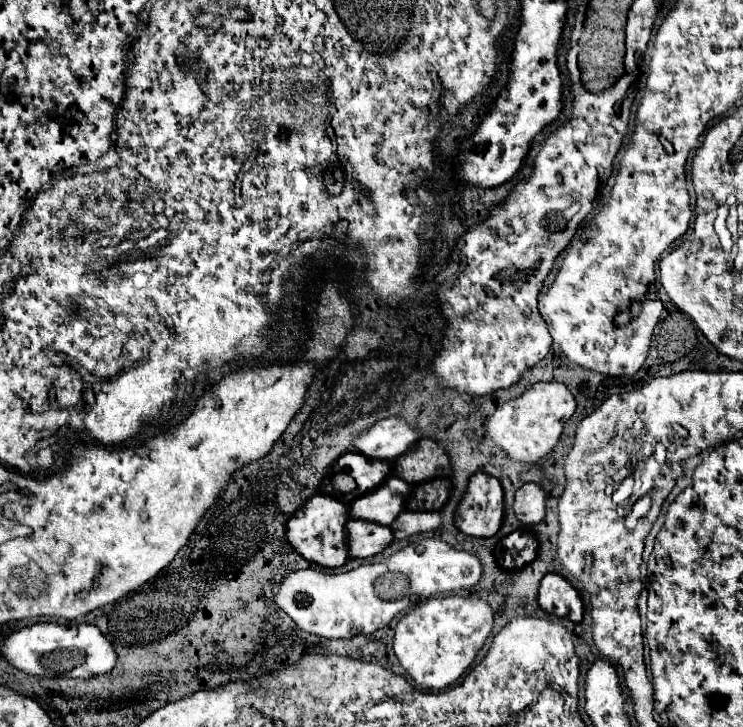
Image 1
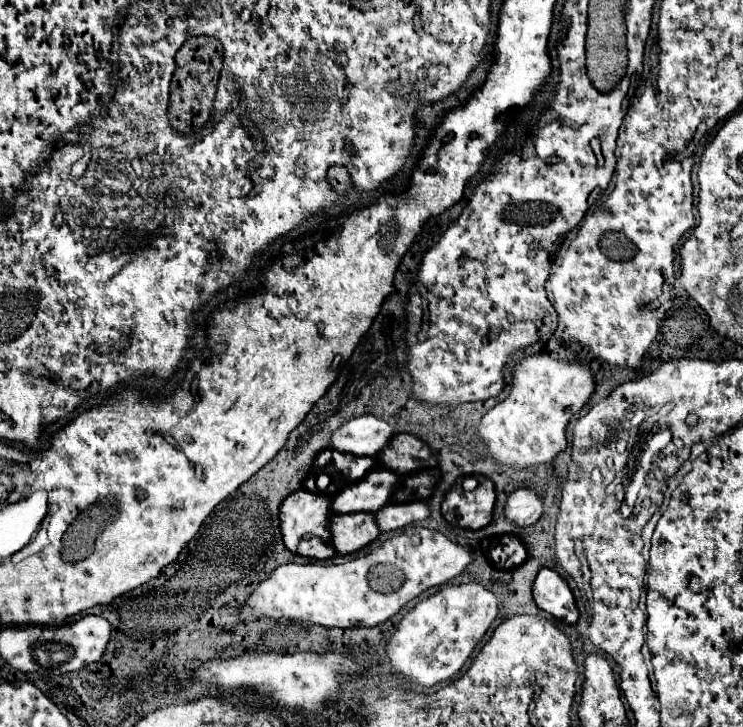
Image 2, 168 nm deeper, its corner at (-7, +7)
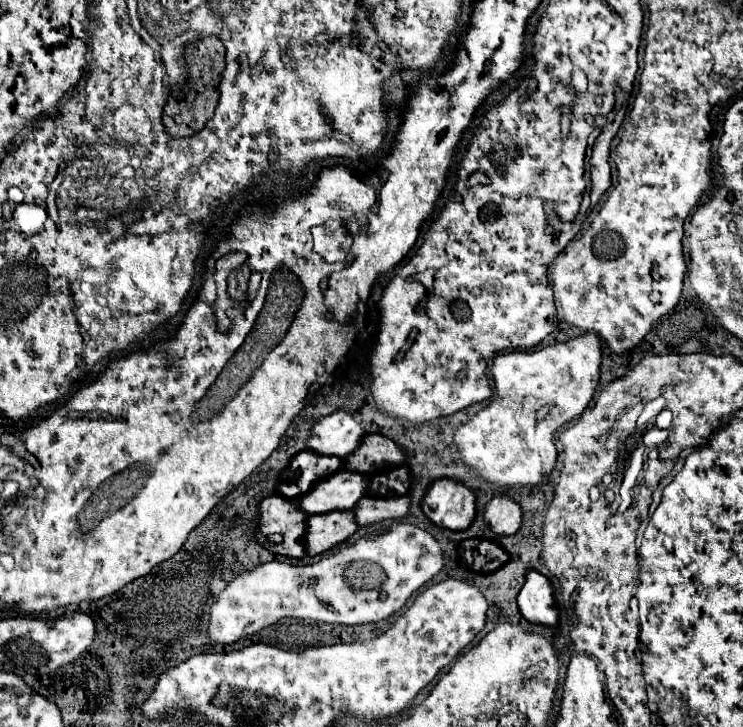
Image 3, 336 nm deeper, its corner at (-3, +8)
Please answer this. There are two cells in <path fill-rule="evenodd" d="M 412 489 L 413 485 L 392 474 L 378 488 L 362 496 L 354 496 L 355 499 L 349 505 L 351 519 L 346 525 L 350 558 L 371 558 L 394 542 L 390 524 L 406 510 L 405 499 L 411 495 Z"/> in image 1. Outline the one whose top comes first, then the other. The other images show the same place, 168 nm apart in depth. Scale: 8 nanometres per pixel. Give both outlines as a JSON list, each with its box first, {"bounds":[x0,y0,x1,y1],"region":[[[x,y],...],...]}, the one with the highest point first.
[{"bounds":[349,475,413,526],"region":[[[391,475],[378,488],[362,496],[354,496],[349,505],[351,519],[370,521],[389,526],[405,511],[405,499],[411,495],[413,485]]]},{"bounds":[346,519,395,558],"region":[[[350,519],[346,529],[350,558],[371,558],[395,540],[389,526],[370,521]]]}]

